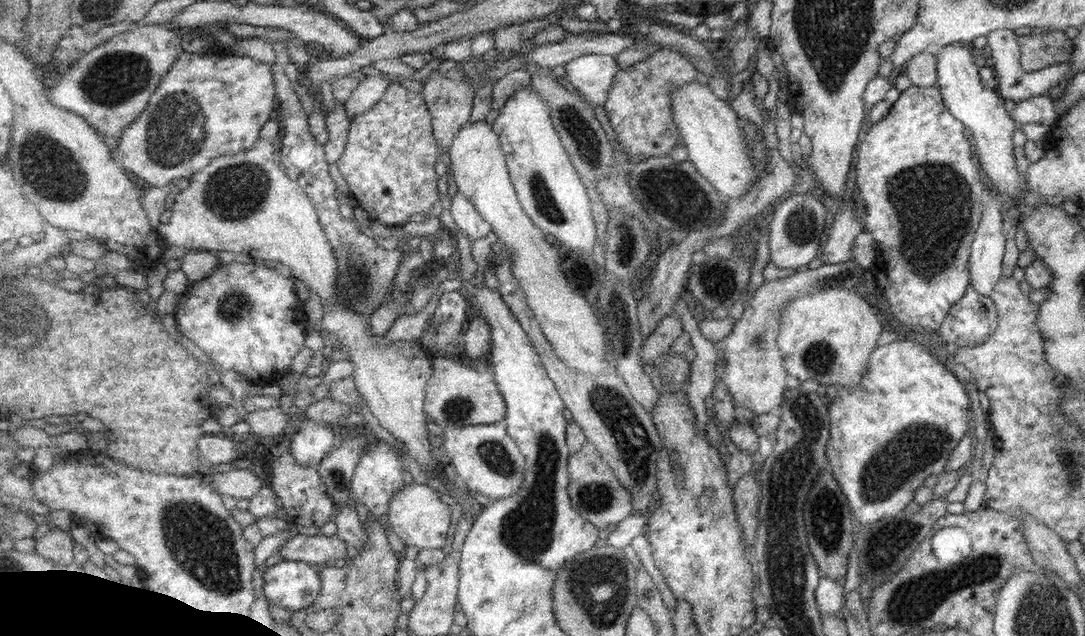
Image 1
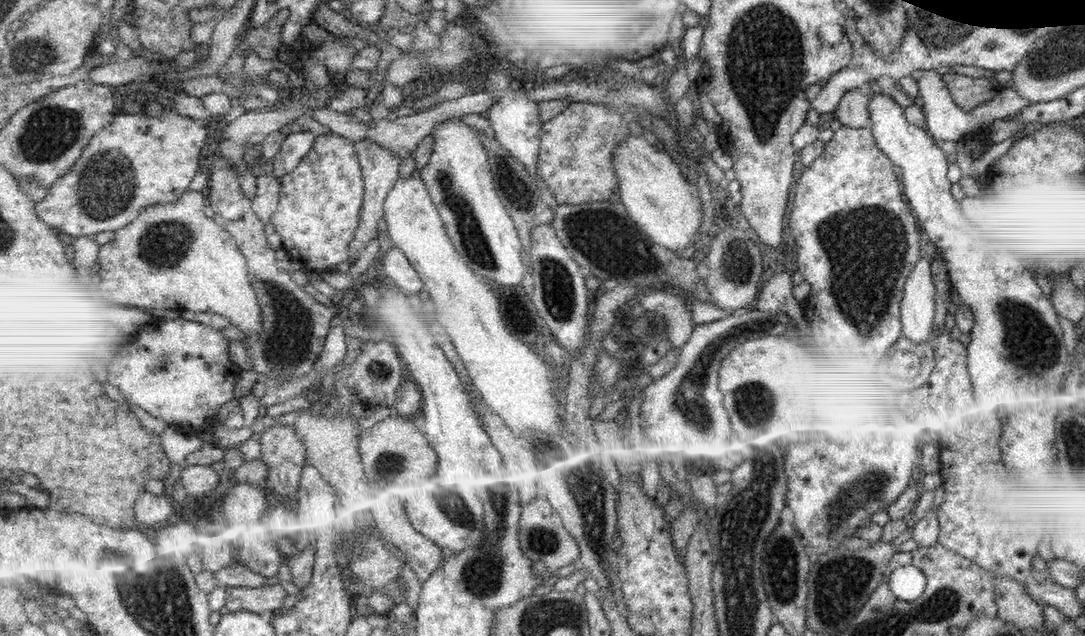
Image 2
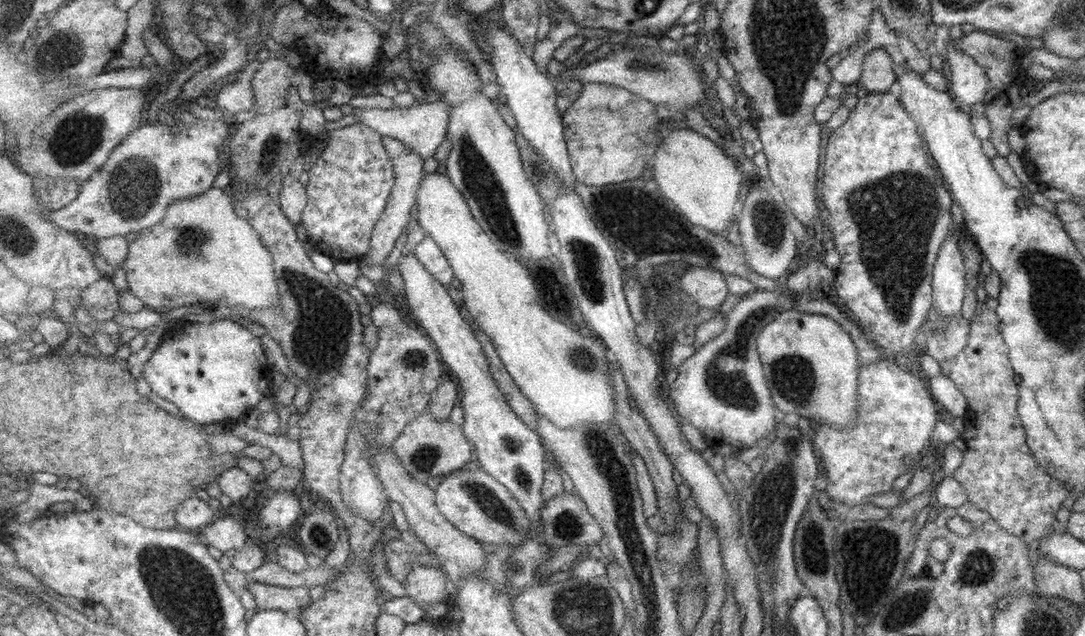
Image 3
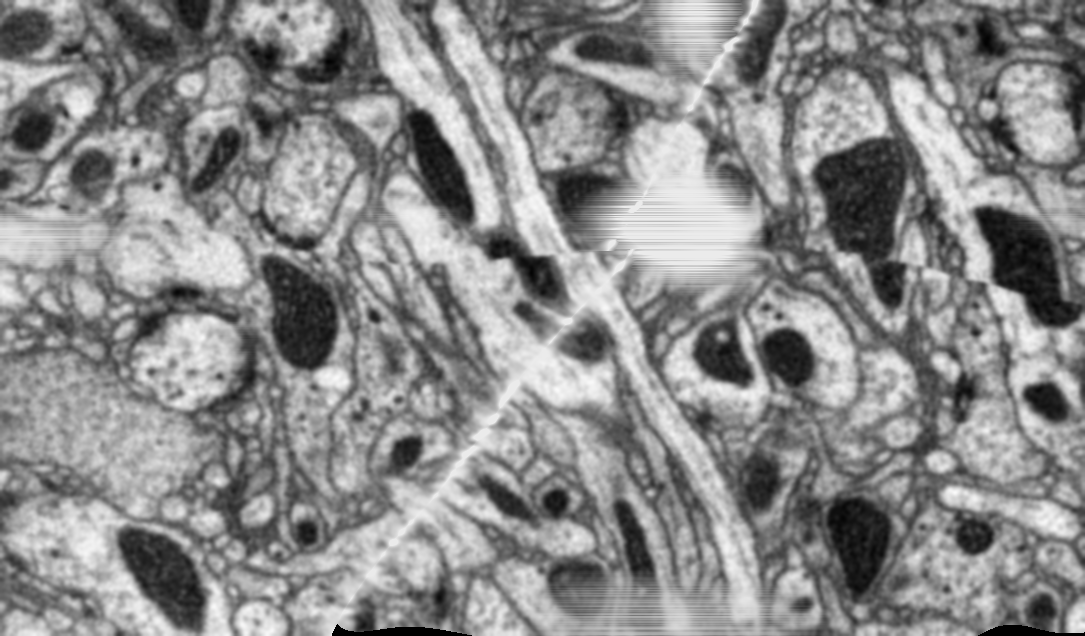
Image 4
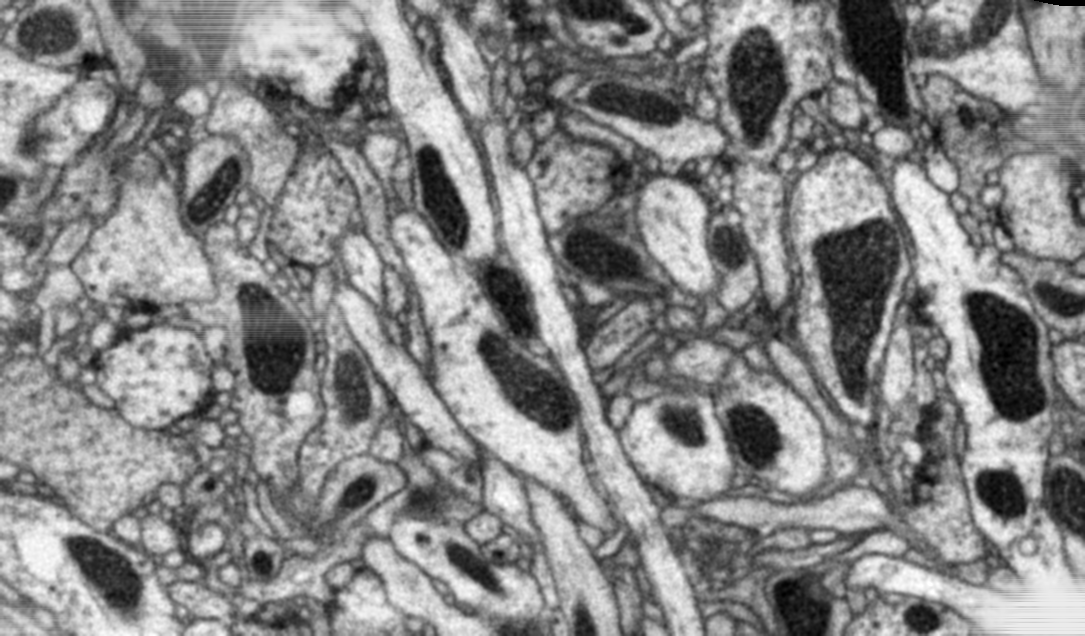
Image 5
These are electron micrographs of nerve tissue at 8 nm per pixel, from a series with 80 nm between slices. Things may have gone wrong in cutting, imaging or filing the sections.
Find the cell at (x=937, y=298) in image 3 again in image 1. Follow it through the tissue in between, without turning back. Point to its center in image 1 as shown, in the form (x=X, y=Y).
(x=989, y=243)

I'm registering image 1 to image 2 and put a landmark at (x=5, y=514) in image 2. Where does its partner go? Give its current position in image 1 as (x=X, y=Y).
(x=68, y=457)

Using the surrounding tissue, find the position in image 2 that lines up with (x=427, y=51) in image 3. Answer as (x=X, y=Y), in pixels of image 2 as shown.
(x=406, y=62)

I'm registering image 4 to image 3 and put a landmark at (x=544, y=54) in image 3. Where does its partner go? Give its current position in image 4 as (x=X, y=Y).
(x=501, y=38)

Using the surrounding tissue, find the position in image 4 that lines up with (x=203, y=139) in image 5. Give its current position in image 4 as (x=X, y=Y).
(x=195, y=119)

